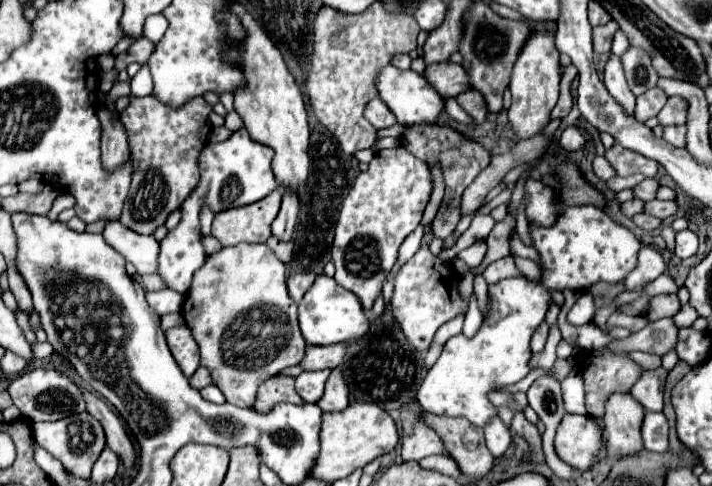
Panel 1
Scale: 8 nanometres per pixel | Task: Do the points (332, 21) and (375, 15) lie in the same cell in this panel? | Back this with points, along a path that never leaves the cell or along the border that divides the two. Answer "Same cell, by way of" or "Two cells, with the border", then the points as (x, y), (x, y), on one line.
Same cell, by way of (355, 20)

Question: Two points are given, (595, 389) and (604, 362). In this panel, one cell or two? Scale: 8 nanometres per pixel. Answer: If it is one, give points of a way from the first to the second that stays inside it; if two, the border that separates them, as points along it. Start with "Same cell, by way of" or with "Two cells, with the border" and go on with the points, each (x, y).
Same cell, by way of (599, 375)

